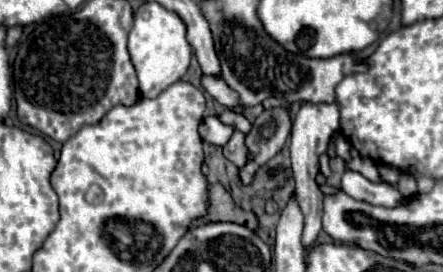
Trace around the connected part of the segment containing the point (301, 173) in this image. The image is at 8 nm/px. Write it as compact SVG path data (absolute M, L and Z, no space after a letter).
M303 104L299 114L293 120L291 164L293 164L293 178L295 178L295 196L299 200L299 206L301 206L303 214L305 214L305 230L303 230L303 244L305 246L315 242L315 230L321 228L325 194L317 186L315 174L319 174L319 154L327 152L329 138L337 128L339 128L339 108L337 108L337 104Z

